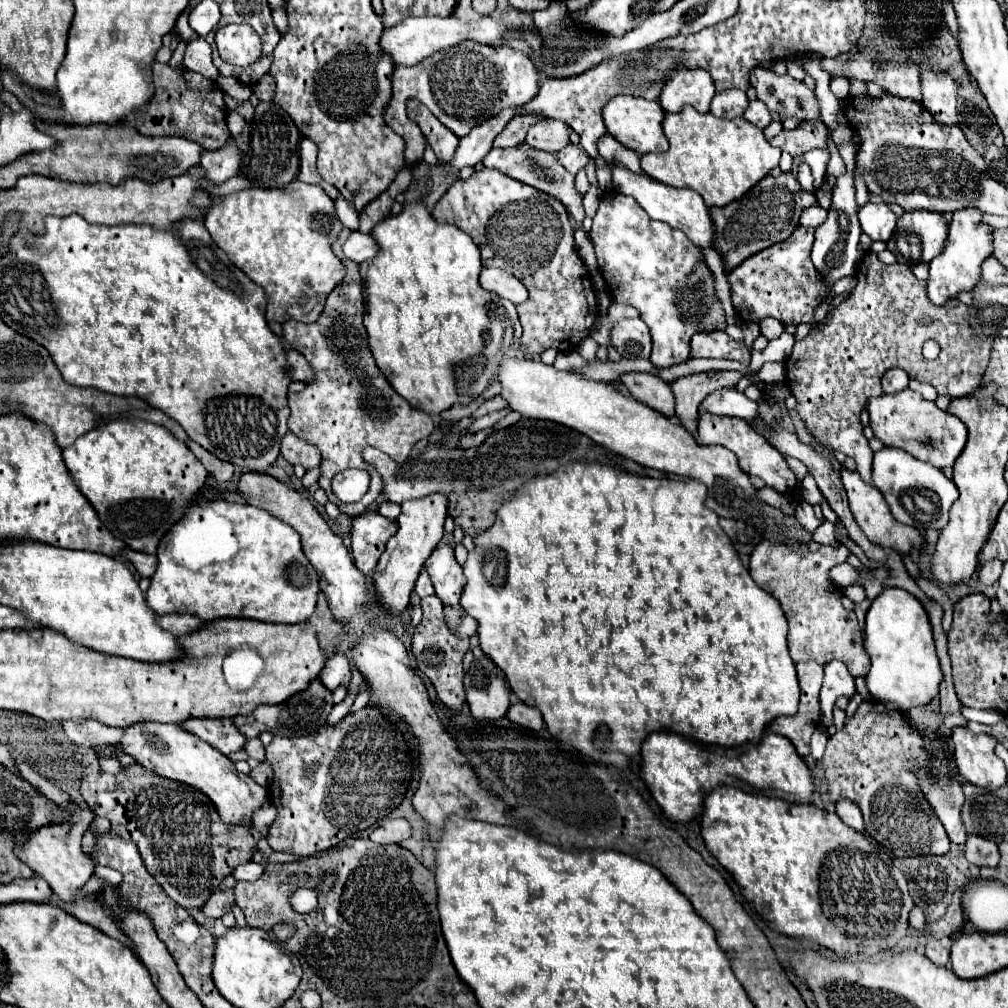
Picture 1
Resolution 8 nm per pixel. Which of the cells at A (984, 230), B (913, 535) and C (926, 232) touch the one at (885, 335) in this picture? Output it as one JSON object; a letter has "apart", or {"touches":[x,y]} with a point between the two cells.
{"A":{"touches":[932,301]},"B":{"touches":[862,479]},"C":{"touches":[905,263]}}

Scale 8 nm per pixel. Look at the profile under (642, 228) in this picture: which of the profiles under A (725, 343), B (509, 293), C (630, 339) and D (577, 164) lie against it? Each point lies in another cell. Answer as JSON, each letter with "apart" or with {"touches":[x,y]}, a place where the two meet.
{"A":{"touches":[690,341]},"B":"apart","C":{"touches":[649,333]},"D":"apart"}

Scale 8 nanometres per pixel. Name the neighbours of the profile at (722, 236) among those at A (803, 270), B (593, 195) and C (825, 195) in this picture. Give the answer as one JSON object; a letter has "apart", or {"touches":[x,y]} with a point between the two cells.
{"A":{"touches":[764,249]},"B":"apart","C":{"touches":[822,183]}}

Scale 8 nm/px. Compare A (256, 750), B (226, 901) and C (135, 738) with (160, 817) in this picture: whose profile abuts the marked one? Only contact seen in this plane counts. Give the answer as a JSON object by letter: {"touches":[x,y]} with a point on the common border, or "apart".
{"A":"apart","B":{"touches":[215,890]},"C":{"touches":[201,793]}}

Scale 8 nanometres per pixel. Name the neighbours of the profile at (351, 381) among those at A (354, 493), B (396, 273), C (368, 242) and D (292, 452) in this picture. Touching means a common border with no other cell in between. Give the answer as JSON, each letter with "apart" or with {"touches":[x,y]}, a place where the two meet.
{"A":{"touches":[344,471]},"B":{"touches":[373,354]},"C":{"touches":[344,253]},"D":{"touches":[308,443]}}

